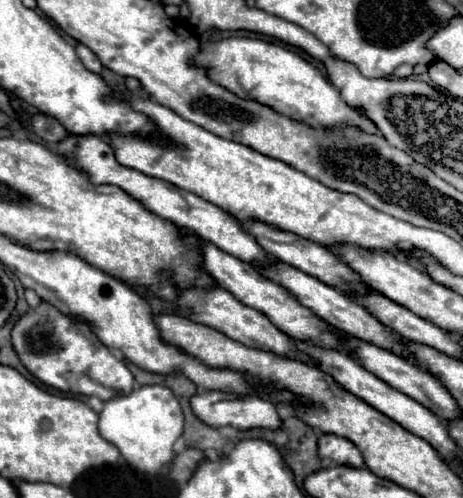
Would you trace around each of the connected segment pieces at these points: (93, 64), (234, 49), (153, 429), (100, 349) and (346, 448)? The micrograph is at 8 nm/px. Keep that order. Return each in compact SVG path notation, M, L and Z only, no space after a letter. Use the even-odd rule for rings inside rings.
M79 44L77 46L77 54L79 54L79 58L83 60L83 64L91 70L91 72L101 72L103 70L103 64L101 64L101 60L87 48L87 46L83 46L83 44Z
M223 38L201 42L195 56L195 64L207 70L207 76L245 100L255 100L275 108L277 112L291 116L293 120L307 122L311 126L331 128L335 124L355 124L365 132L377 134L375 124L371 124L359 110L349 108L333 84L297 52L283 46L259 40L259 38Z
M139 386L131 394L117 394L103 402L99 414L99 434L115 444L121 456L139 472L159 474L163 466L171 464L173 444L183 432L183 412L167 386Z
M41 300L37 308L29 308L15 322L11 330L11 342L23 366L43 384L61 392L107 400L111 392L131 392L135 384L125 362L109 352L109 348L91 332L87 322L61 314L45 300Z
M323 434L319 438L319 456L333 460L337 464L353 466L353 468L365 466L359 448L351 440L335 436L335 434Z

